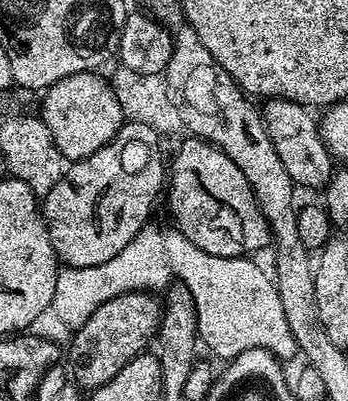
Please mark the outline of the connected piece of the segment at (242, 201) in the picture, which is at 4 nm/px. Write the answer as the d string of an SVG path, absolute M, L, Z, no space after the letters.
M192 136L186 137L186 142L177 150L177 155L173 158L173 170L167 174L167 210L170 215L179 212L179 192L183 194L183 200L189 200L189 192L193 192L190 179L196 178L196 171L201 173L201 179L205 186L213 188L219 194L220 199L232 203L243 222L245 242L252 243L257 251L268 247L271 242L271 231L267 220L257 209L257 201L253 195L253 189L247 184L243 172L239 172L239 164L231 160L215 146L210 146L208 142L201 138Z

